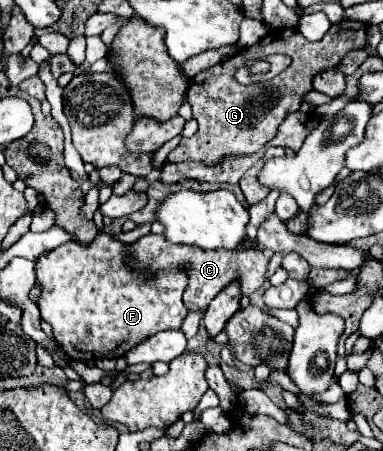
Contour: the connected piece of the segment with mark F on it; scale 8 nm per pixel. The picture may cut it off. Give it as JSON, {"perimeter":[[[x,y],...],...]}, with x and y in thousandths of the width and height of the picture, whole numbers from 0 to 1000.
{"perimeter":[[[264,514],[238,541],[206,541],[185,532],[123,563],[107,563],[91,576],[97,630],[107,634],[107,652],[97,665],[107,705],[133,718],[144,758],[185,798],[232,803],[253,794],[311,794],[410,736],[473,727],[493,692],[478,670],[478,647],[488,639],[488,594],[415,599],[399,608],[363,603],[352,585],[358,581],[342,568],[337,545],[279,514]]]}

